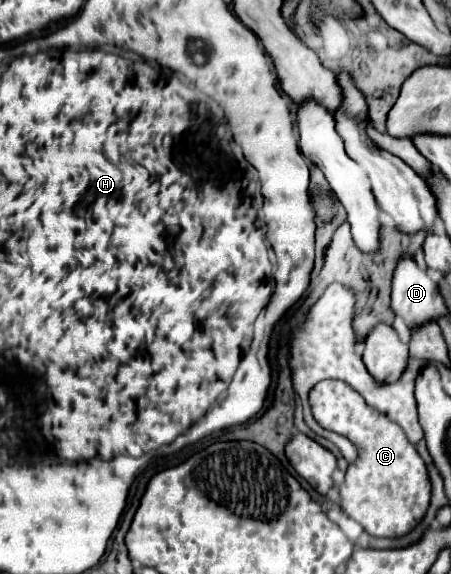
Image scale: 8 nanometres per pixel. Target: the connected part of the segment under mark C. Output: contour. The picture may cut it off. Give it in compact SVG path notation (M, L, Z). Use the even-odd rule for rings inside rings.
M343 381L317 383L309 393L309 401L313 417L321 427L341 433L361 447L357 461L347 467L345 483L339 487L343 511L371 535L399 537L409 533L427 511L431 483L423 459L407 441L401 427L367 407L363 397Z

